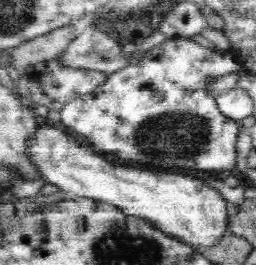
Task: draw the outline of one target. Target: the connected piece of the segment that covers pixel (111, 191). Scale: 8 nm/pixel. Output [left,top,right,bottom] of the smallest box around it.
[23,119,226,249]

